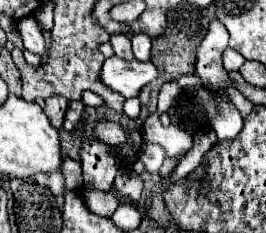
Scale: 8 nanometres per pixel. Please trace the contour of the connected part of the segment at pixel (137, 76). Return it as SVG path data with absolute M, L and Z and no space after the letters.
M116 55L104 61L100 81L122 97L138 97L144 85L158 79L158 67L154 63L138 63L136 59L126 63Z

